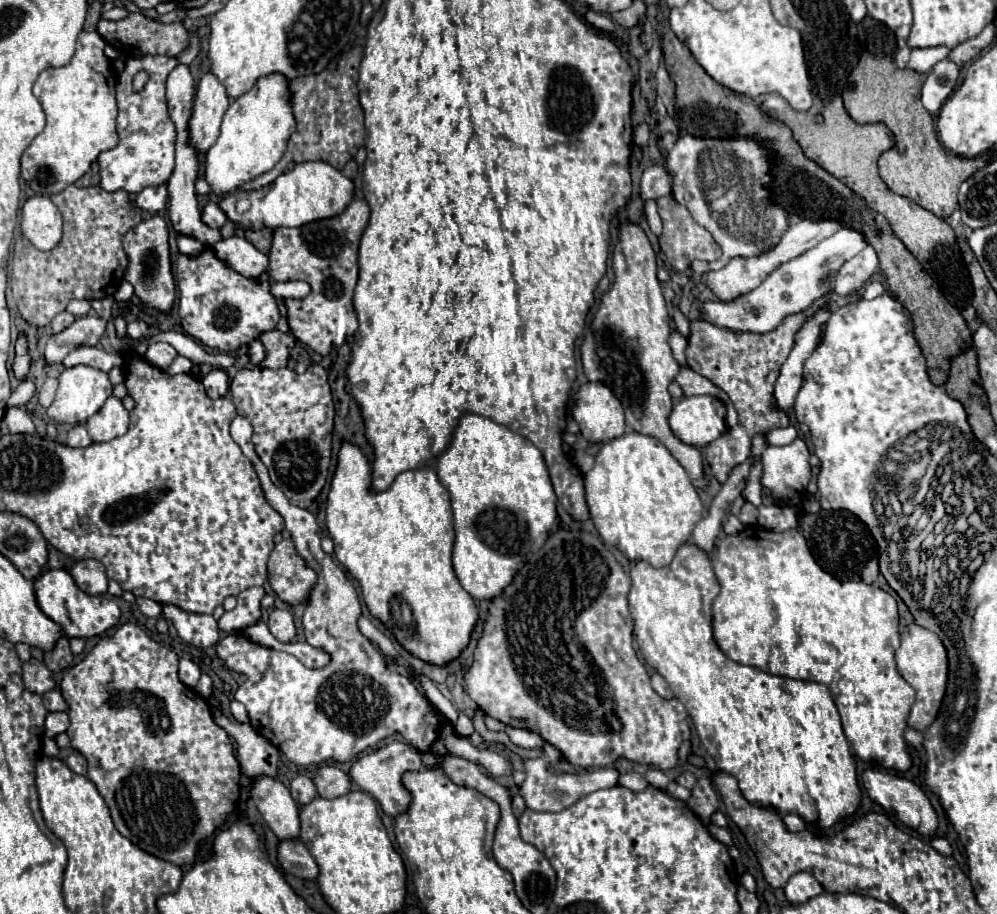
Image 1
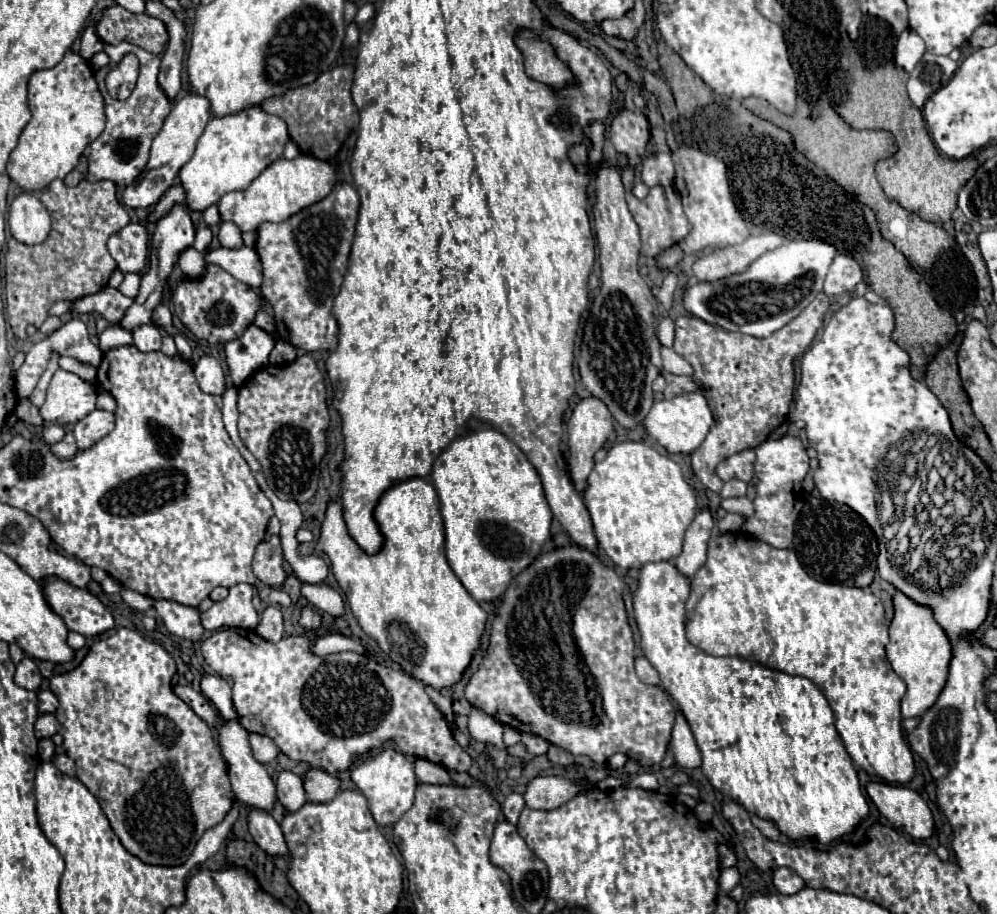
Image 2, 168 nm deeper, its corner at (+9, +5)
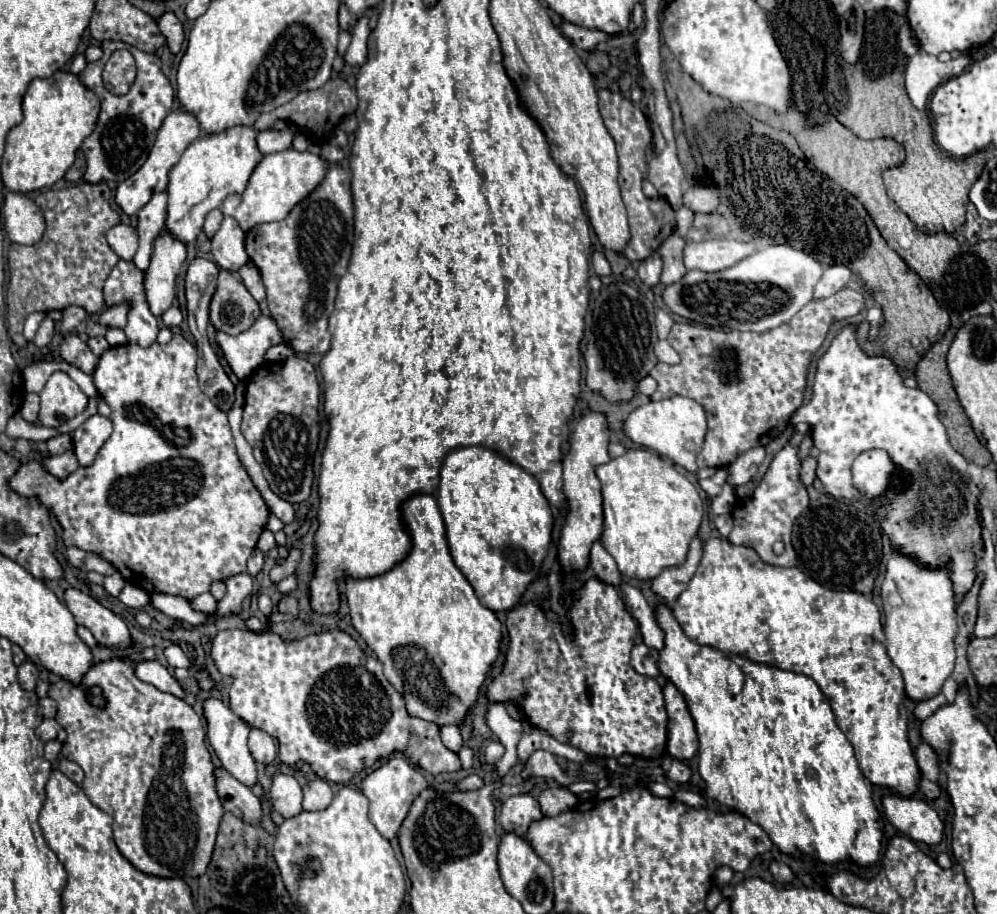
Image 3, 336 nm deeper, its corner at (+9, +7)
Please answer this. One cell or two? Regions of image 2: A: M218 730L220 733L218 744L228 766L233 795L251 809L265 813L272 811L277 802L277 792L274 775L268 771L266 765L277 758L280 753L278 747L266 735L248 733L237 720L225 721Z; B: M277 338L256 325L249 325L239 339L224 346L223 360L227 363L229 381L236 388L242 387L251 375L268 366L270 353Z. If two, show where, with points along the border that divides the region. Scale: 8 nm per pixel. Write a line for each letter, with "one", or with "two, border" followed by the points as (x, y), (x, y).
A: two, border (250, 733), (248, 735), (248, 742), (251, 753), (265, 765)
B: one

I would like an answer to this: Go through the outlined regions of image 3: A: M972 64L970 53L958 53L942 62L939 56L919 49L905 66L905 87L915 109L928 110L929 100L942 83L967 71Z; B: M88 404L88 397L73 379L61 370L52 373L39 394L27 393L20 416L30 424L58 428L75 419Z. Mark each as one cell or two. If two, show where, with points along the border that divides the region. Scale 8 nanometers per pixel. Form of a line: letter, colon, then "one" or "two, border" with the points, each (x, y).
A: one
B: two, border (39, 394), (38, 409), (37, 423)

